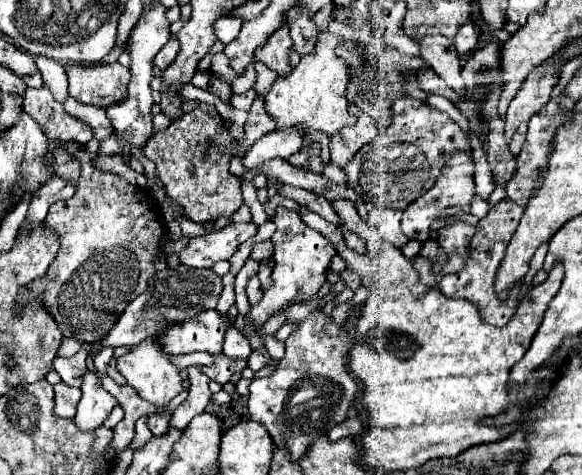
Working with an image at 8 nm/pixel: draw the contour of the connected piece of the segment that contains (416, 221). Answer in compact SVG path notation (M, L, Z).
M454 150L452 156L446 162L446 170L442 170L440 178L436 180L434 188L430 188L426 194L422 194L418 200L414 200L402 214L402 232L408 234L408 238L418 242L428 242L430 226L436 222L446 208L460 208L464 214L470 212L470 204L474 198L474 158L472 154L466 156L462 150Z

